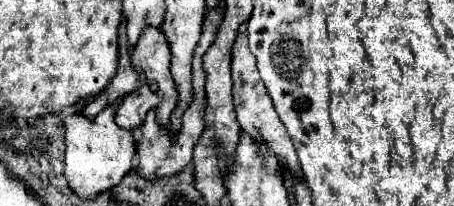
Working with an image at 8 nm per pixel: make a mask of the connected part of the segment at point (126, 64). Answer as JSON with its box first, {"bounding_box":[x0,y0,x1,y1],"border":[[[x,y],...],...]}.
{"bounding_box":[82,22,142,118],"border":[[[122,22],[120,24],[120,64],[118,64],[118,72],[110,80],[110,84],[94,100],[90,100],[84,106],[82,114],[86,118],[96,116],[104,106],[118,102],[118,98],[134,92],[140,84],[142,84],[142,74],[136,72],[134,66],[132,66],[130,52],[128,52],[128,40],[124,40],[124,22]]]}

